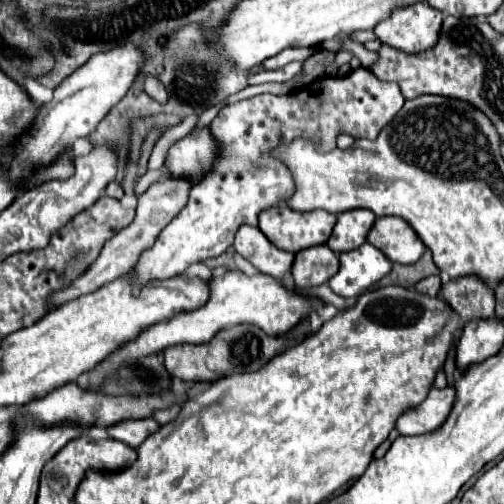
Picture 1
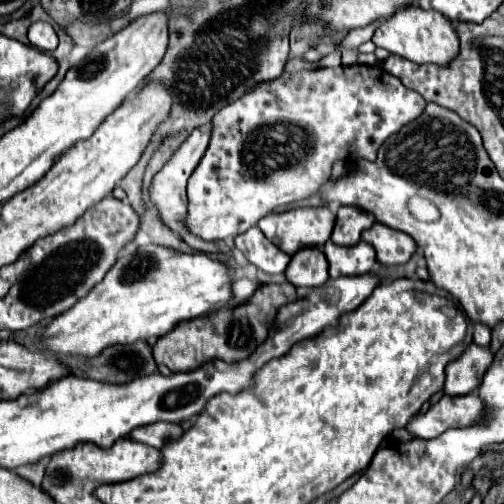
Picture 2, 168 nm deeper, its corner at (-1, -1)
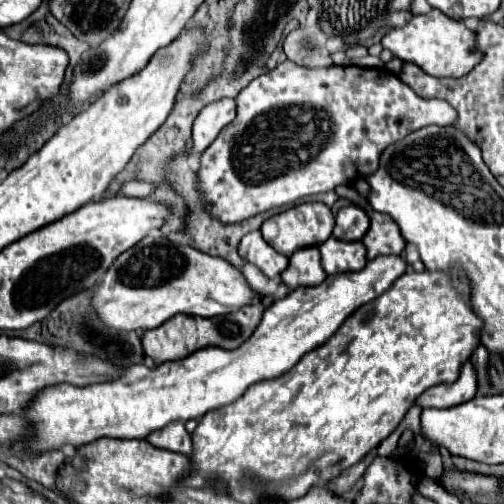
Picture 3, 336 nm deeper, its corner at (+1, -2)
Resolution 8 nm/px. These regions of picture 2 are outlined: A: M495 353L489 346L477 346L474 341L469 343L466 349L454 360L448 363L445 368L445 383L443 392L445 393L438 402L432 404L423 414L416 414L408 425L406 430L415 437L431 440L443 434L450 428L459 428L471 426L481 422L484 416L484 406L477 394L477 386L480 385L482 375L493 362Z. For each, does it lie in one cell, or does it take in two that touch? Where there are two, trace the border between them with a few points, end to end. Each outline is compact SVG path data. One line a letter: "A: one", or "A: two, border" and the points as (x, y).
A: two, border (476, 391), (472, 390), (462, 395), (445, 395)

